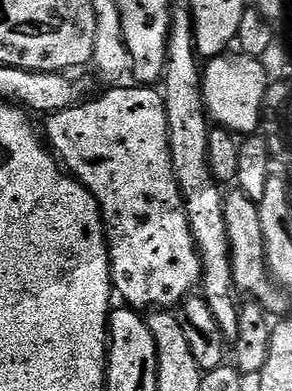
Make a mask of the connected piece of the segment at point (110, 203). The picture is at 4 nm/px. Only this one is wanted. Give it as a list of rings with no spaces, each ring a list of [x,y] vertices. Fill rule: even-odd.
[[[114,85],[98,98],[90,97],[80,106],[48,115],[44,119],[43,134],[62,167],[84,184],[99,204],[105,222],[105,241],[109,244],[114,291],[120,297],[122,294],[133,308],[173,308],[190,296],[200,283],[201,257],[197,255],[185,215],[185,202],[173,174],[164,97],[148,85],[132,85]]]

